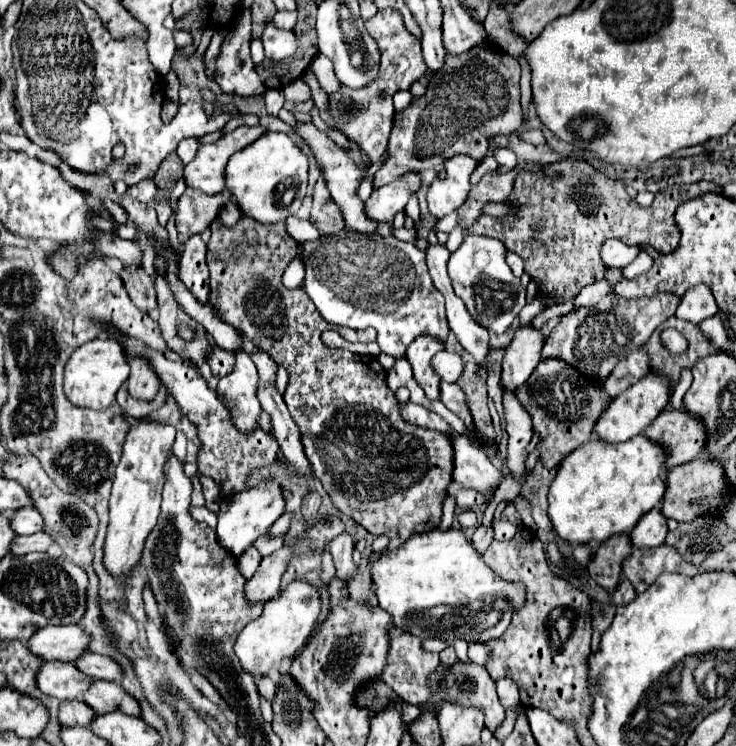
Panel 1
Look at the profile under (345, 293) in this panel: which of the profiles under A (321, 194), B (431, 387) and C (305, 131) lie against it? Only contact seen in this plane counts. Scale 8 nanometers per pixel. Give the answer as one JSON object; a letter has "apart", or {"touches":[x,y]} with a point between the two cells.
{"A":{"touches":[332,233]},"B":{"touches":[421,335]},"C":{"touches":[360,231]}}

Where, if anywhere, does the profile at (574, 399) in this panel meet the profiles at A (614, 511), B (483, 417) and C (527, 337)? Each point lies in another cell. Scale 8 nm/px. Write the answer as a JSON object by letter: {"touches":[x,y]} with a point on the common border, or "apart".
{"A":{"touches":[574,449]},"B":"apart","C":{"touches":[530,375]}}

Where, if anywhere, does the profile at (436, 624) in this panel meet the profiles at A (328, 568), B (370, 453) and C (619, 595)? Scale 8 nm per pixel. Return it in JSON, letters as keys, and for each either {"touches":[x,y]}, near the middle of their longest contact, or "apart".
{"A":"apart","B":{"touches":[420,532]},"C":"apart"}

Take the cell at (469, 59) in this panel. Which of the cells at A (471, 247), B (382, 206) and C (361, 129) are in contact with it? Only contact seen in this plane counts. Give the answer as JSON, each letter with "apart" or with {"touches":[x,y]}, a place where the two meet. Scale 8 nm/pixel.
{"A":"apart","B":{"touches":[396,178]},"C":{"touches":[390,131]}}

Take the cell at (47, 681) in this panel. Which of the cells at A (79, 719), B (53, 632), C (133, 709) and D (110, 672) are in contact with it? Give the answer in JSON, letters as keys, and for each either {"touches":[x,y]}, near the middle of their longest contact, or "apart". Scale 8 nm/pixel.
{"A":{"touches":[70,699]},"B":{"touches":[58,660]},"C":{"touches":[86,689]},"D":{"touches":[83,672]}}

